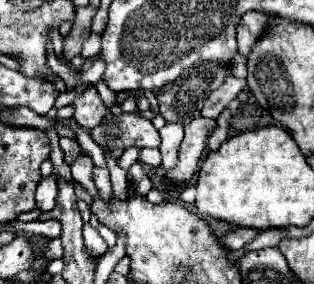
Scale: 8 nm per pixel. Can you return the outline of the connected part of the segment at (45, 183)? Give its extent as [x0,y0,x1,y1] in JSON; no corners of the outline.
[16,169,58,222]

